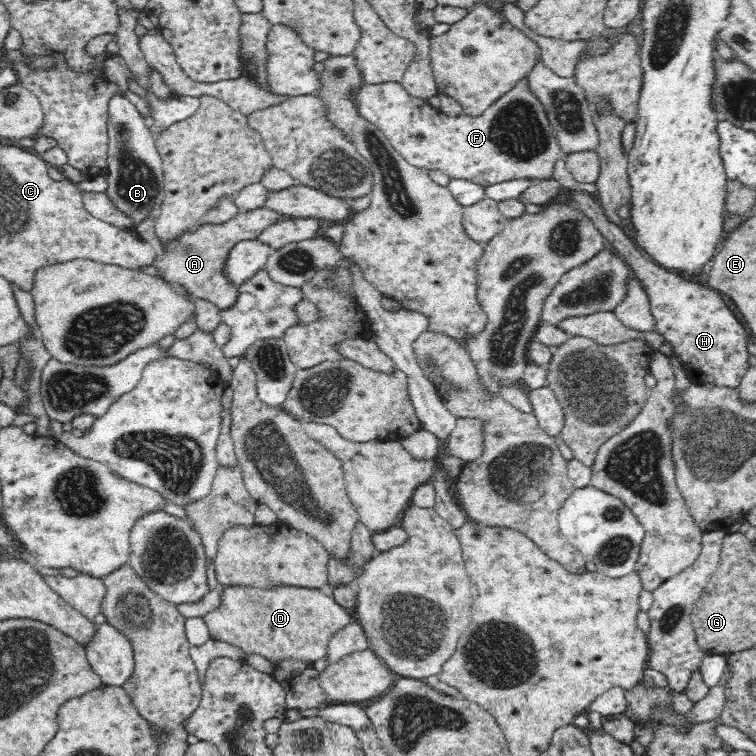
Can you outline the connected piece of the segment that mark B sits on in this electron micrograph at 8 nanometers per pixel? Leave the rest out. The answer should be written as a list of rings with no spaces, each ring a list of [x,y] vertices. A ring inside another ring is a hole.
[[[114,94],[108,100],[108,168],[105,171],[106,193],[114,205],[132,218],[138,225],[148,217],[155,216],[165,197],[163,162],[155,137],[150,132],[148,120],[126,99]]]

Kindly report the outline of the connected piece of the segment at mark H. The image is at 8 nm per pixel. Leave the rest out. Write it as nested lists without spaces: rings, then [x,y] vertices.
[[[569,189],[566,190],[566,194],[568,201],[590,218],[605,236],[607,245],[624,258],[632,274],[644,287],[650,299],[652,315],[656,320],[656,330],[673,346],[673,351],[683,364],[691,382],[738,388],[742,377],[750,368],[750,354],[747,350],[750,340],[748,332],[718,292],[700,286],[699,282],[683,279],[677,273],[667,271],[652,262],[618,225],[614,225],[606,217],[599,202],[594,201],[590,194]]]

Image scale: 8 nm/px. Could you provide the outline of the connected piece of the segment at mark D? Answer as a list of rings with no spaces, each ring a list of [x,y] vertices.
[[[244,585],[220,586],[219,605],[203,616],[211,638],[271,660],[316,662],[326,656],[332,635],[355,621],[327,590],[278,585],[267,589]]]

